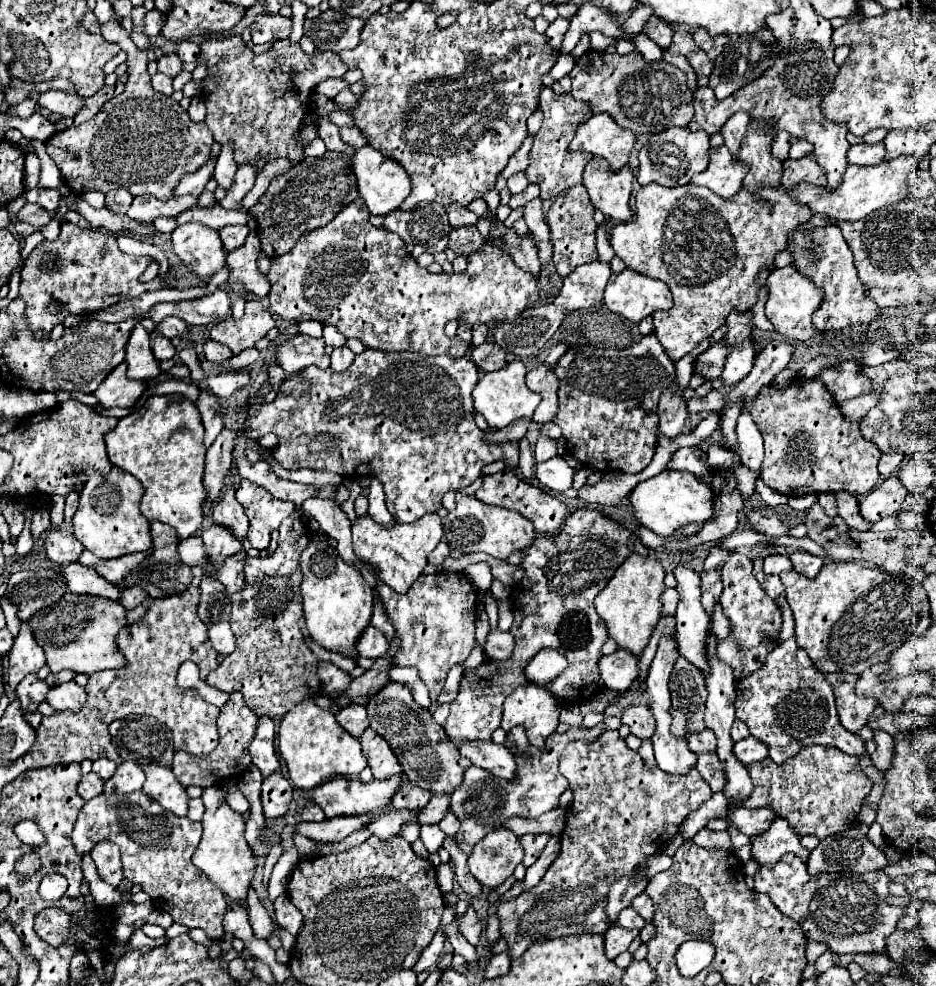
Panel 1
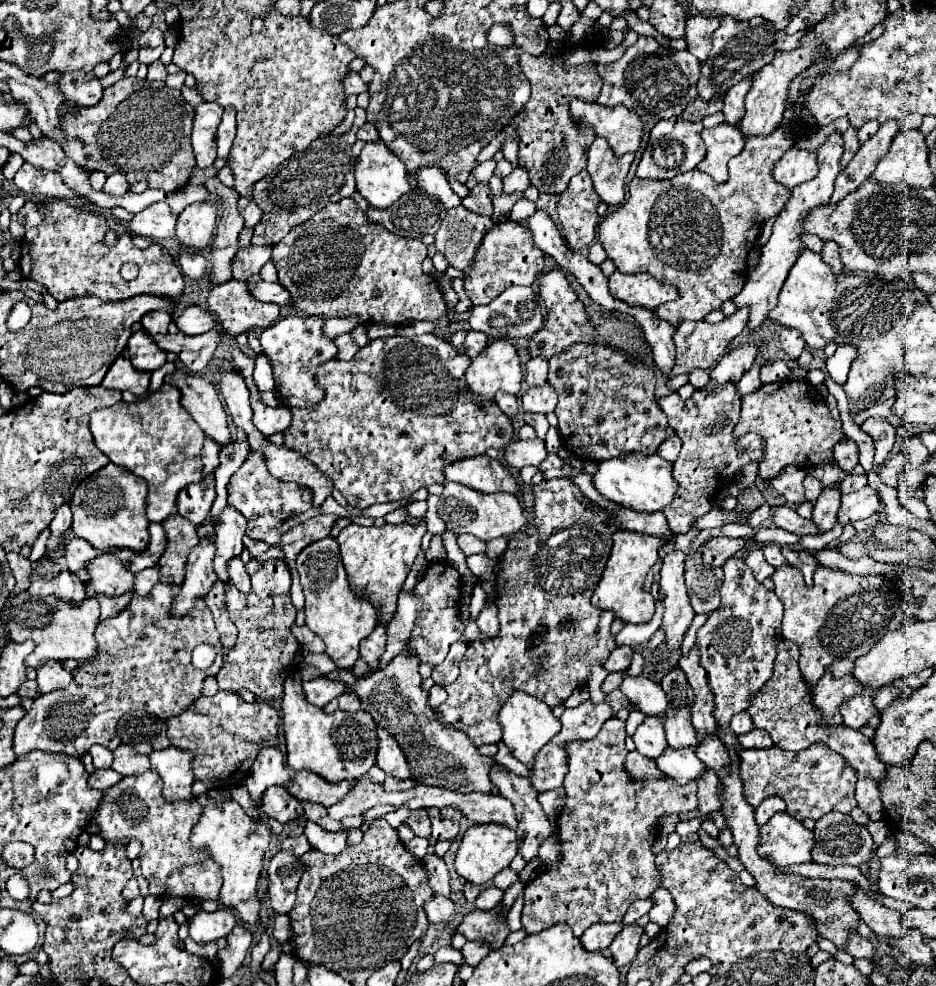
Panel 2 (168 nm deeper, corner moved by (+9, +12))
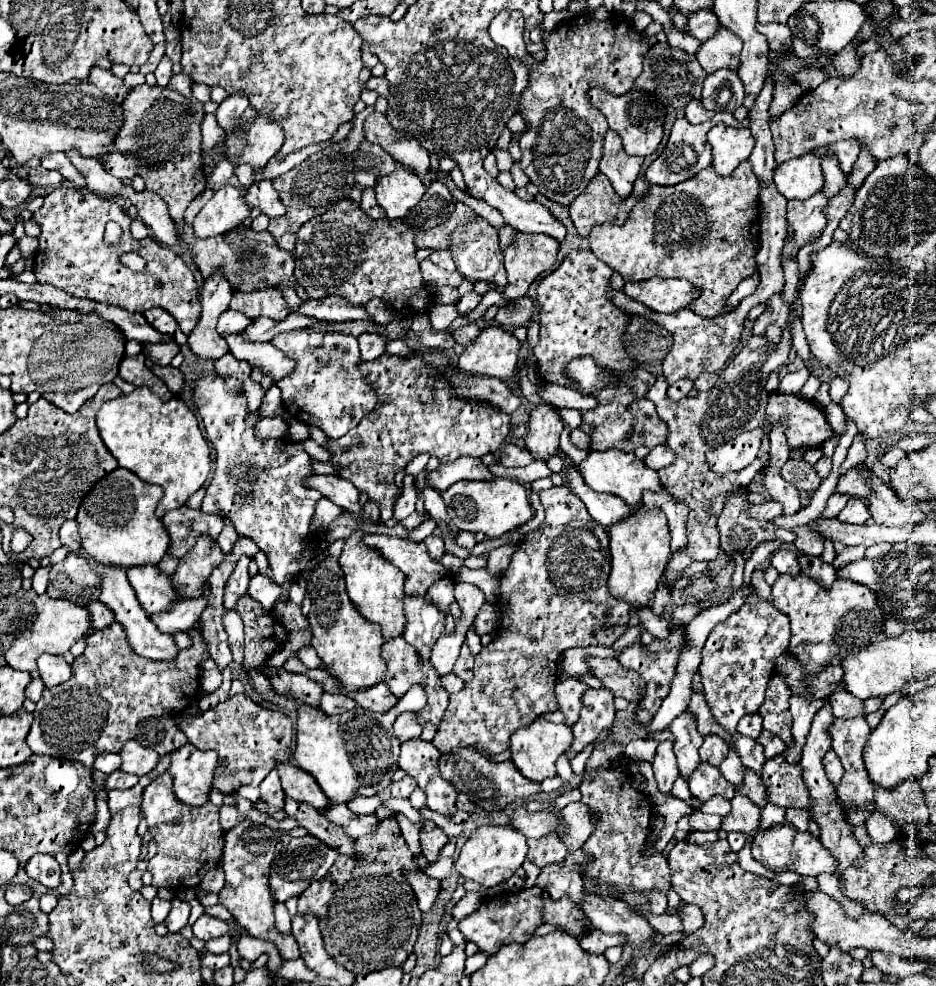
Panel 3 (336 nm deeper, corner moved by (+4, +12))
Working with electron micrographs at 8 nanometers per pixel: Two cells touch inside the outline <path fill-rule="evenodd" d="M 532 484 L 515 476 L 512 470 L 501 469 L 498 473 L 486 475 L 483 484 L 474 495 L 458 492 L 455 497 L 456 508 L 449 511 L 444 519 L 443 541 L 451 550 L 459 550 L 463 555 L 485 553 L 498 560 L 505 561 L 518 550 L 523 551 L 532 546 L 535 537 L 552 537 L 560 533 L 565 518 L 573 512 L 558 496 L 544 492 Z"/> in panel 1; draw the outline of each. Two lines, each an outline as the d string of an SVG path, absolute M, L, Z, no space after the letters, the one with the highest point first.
M506 468L501 469L498 473L486 475L481 488L476 490L473 496L489 506L508 508L508 510L519 512L520 515L532 522L537 537L552 537L560 533L561 527L564 527L565 518L568 518L573 511L558 496L544 491L521 480L515 476L512 470Z
M458 492L455 497L456 508L449 511L444 519L443 541L451 550L459 550L463 555L485 553L498 560L505 561L518 550L523 551L532 546L535 531L530 520L519 512L480 502L473 495Z

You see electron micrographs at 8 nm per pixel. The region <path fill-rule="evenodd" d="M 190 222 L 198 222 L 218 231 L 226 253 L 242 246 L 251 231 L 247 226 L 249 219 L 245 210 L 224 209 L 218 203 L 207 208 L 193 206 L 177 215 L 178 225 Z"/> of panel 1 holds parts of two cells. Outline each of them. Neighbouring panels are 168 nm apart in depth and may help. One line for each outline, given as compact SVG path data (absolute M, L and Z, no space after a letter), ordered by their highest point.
M216 203L216 205L207 208L193 206L193 208L177 215L178 225L190 222L198 222L218 231L227 225L247 225L249 219L245 210L228 210Z
M227 225L218 230L220 241L226 253L236 250L244 244L250 228L247 225Z

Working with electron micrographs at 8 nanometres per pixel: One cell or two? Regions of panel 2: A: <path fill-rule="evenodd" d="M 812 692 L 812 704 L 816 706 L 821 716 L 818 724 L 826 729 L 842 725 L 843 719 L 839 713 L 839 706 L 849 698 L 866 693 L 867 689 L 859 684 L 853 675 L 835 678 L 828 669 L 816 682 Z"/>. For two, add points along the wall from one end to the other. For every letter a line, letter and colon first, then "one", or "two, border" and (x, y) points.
A: one

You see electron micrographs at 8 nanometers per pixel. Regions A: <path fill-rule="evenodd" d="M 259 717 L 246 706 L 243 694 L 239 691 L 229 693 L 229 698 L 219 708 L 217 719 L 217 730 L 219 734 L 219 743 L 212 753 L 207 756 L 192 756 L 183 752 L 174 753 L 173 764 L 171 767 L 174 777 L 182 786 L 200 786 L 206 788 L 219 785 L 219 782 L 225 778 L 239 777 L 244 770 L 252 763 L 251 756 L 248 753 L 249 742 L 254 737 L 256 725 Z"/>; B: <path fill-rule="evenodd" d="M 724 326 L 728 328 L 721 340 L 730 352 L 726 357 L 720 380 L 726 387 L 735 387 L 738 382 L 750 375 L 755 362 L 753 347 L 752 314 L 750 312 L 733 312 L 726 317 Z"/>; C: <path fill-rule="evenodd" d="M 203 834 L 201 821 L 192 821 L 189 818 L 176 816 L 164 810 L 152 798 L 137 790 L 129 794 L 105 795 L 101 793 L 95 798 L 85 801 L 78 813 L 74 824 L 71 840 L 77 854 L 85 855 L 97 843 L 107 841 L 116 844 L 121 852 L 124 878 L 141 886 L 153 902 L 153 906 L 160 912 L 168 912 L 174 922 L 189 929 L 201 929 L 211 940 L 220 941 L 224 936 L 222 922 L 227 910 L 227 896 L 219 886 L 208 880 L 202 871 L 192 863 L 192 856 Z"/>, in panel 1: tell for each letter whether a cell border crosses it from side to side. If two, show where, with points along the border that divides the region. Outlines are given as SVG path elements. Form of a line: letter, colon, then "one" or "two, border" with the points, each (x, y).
A: one
B: one
C: one

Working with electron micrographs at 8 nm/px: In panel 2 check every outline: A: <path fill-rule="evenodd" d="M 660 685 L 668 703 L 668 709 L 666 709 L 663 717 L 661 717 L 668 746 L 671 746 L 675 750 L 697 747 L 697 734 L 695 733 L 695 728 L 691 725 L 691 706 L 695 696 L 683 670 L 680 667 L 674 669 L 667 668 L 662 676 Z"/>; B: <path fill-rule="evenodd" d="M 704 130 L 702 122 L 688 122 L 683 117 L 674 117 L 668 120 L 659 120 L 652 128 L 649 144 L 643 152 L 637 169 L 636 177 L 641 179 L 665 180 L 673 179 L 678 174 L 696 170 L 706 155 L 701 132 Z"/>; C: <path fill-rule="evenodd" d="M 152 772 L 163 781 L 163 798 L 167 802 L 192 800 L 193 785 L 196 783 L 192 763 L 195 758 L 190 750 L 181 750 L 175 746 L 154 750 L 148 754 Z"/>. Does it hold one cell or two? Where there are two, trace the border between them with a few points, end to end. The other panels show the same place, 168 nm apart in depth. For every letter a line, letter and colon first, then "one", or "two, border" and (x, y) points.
A: one
B: one
C: one

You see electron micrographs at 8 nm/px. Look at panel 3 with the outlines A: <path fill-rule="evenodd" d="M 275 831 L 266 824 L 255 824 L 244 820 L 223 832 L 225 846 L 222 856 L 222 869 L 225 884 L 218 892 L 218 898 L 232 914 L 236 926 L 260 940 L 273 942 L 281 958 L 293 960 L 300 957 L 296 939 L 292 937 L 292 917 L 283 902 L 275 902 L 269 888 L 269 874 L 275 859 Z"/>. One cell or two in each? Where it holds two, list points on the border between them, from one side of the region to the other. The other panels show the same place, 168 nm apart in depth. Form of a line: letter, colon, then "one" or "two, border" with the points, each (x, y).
A: two, border (275, 902), (273, 904), (273, 925), (281, 933), (290, 934)

